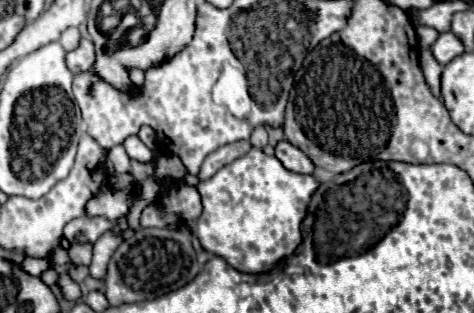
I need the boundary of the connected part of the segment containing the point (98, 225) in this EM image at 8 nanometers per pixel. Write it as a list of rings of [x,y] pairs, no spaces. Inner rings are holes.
[[[94,216],[94,218],[88,218],[86,222],[82,222],[82,230],[84,230],[84,234],[86,234],[86,240],[88,242],[94,242],[100,234],[104,234],[104,232],[108,232],[108,230],[112,230],[112,220],[108,220],[108,218],[104,218],[104,216]]]

